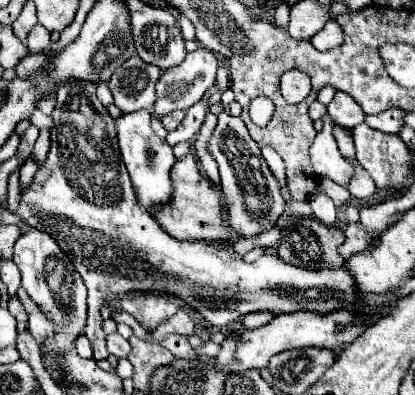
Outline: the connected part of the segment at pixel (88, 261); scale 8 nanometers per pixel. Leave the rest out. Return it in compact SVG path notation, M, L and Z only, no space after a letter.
M61 82L55 88L57 106L51 114L53 128L51 128L51 148L45 162L35 172L29 186L21 192L21 202L17 206L17 216L25 220L31 228L47 232L61 250L69 256L75 270L81 274L87 290L89 290L89 316L85 326L85 336L93 346L93 358L105 360L109 356L105 348L105 332L101 328L103 318L99 314L103 300L107 294L127 294L127 292L143 292L163 298L181 298L193 310L197 310L207 322L213 326L227 326L235 320L241 320L249 312L267 310L273 314L283 312L299 312L309 310L317 314L331 314L337 310L351 310L355 314L365 316L365 328L373 326L379 318L391 314L395 304L379 306L377 310L367 306L363 312L363 300L357 292L355 278L341 266L339 270L305 270L283 262L279 256L263 254L259 260L247 264L231 250L219 250L213 244L205 242L179 242L165 234L165 230L155 222L155 218L137 202L135 188L123 166L117 134L115 134L115 120L109 116L107 108L95 96L95 82Z

